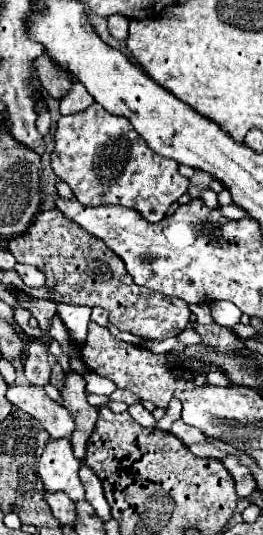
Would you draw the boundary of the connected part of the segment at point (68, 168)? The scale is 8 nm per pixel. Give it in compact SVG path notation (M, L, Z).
M96 102L84 112L62 116L56 124L54 142L56 144L50 154L52 170L72 188L76 200L80 200L82 204L120 204L140 212L144 220L154 224L160 222L166 216L166 210L188 190L188 178L180 176L176 160L152 152L126 118L112 116Z

